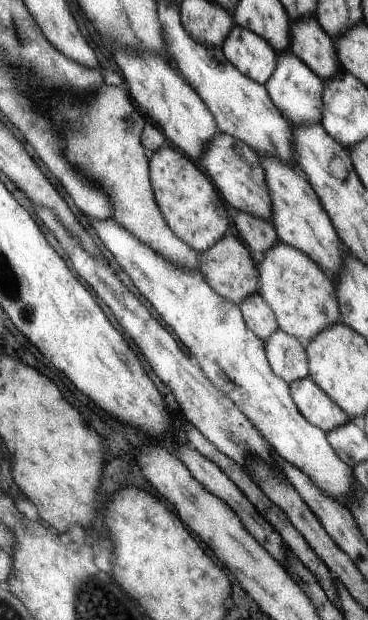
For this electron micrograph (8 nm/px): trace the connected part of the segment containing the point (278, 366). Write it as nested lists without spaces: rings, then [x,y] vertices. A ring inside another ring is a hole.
[[[279,329],[266,340],[266,356],[274,372],[288,383],[309,375],[307,350],[298,337]]]

